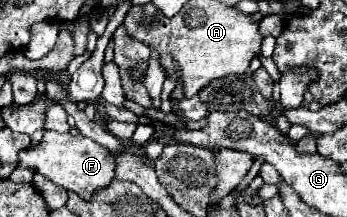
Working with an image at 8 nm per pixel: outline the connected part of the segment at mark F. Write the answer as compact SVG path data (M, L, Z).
M46 130L42 144L38 148L28 148L18 158L22 166L32 168L34 172L50 178L54 184L70 192L76 192L82 200L92 200L92 196L98 190L110 186L110 182L114 180L114 170L116 170L114 154L106 146L94 142L92 138L60 134L54 130Z

